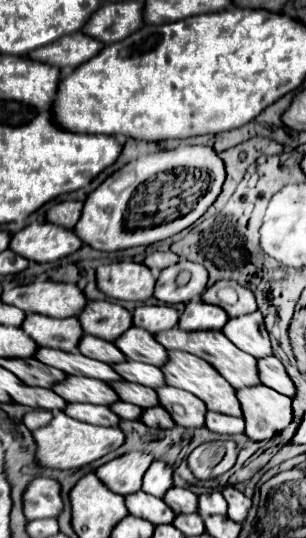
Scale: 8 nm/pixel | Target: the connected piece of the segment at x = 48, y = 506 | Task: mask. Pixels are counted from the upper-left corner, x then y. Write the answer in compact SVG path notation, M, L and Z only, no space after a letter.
M34 478L22 494L22 504L26 520L58 516L64 506L60 498L60 484L52 478Z

